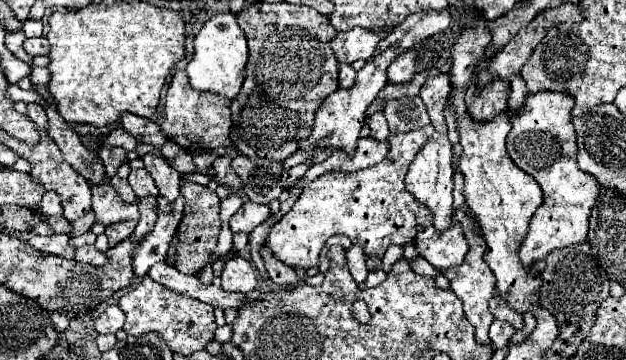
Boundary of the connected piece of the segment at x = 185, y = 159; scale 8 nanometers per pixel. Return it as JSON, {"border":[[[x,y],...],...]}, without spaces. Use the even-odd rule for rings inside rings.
{"border":[[[181,151],[179,157],[177,157],[177,159],[171,159],[169,163],[171,163],[179,173],[193,173],[193,171],[195,171],[191,153],[187,153],[187,151]]]}

